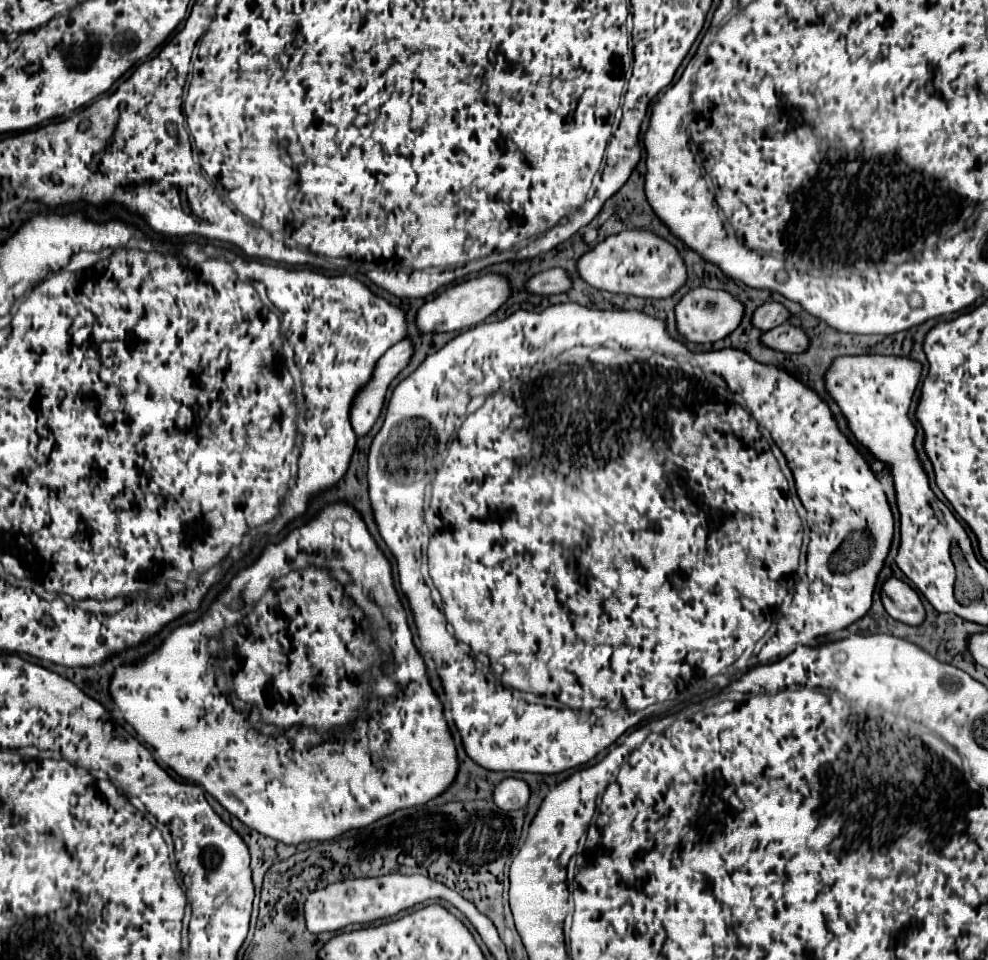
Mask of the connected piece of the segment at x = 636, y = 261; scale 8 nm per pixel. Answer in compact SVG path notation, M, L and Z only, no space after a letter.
M622 231L610 235L578 261L580 277L596 289L634 297L666 299L686 283L686 265L678 249L652 231Z

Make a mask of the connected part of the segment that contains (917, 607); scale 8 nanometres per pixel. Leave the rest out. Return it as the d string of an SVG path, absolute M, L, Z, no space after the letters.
M888 579L882 585L882 603L892 619L914 627L922 625L924 605L920 601L920 595L904 581Z

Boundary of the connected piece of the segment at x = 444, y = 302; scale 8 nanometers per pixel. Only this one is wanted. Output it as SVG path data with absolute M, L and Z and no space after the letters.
M486 273L462 283L456 283L452 287L448 287L446 291L442 291L438 297L434 297L432 301L424 303L418 309L416 315L416 325L422 333L442 333L442 331L460 331L460 329L468 329L474 327L478 323L482 323L488 315L492 315L496 309L500 309L512 295L512 287L506 275L500 273Z

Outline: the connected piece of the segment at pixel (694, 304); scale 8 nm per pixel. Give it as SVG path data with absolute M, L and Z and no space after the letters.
M696 287L688 291L682 301L676 305L676 323L678 331L694 343L714 343L724 337L728 337L742 321L744 317L744 305L734 299L728 291L720 289L708 289L708 287Z

